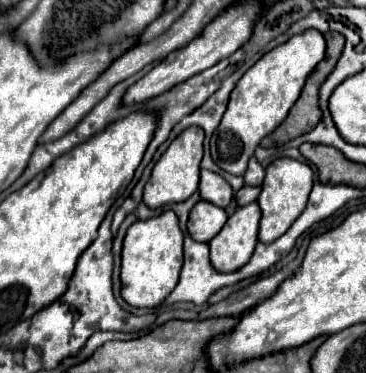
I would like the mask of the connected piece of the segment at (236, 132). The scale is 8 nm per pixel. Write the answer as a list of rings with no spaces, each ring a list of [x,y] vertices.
[[[307,30],[267,52],[241,76],[231,92],[225,116],[211,136],[211,158],[217,166],[237,176],[247,170],[247,162],[259,146],[261,138],[271,134],[287,118],[291,106],[301,94],[307,76],[323,60],[325,48],[327,44],[323,34],[317,30]]]

